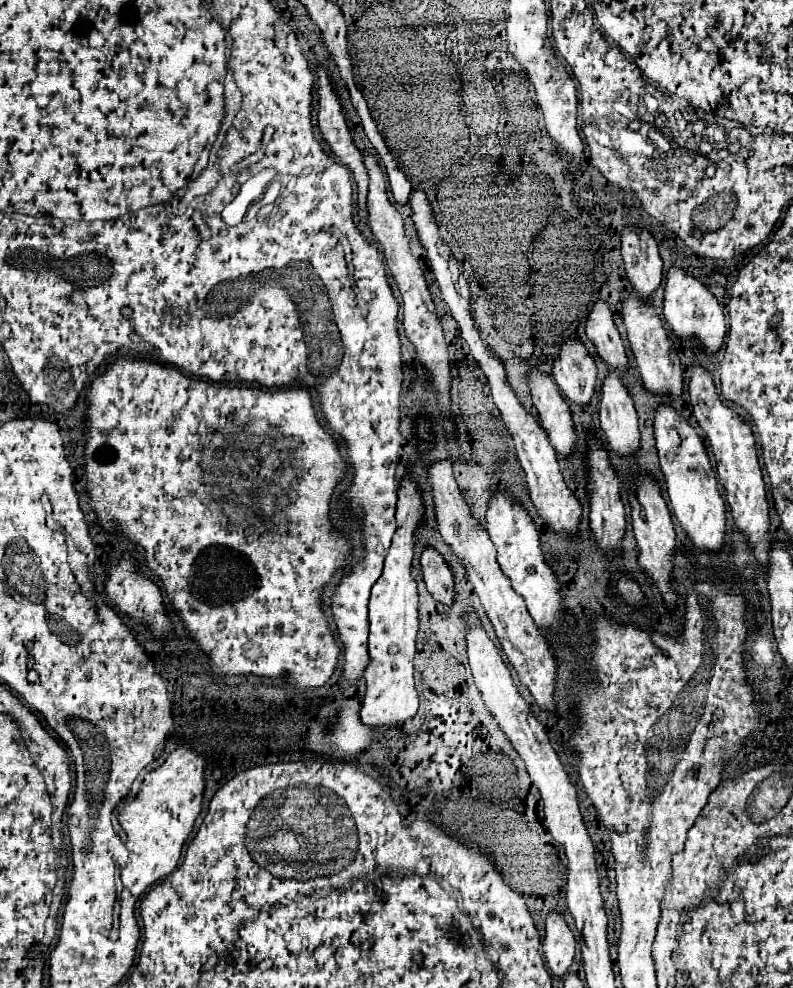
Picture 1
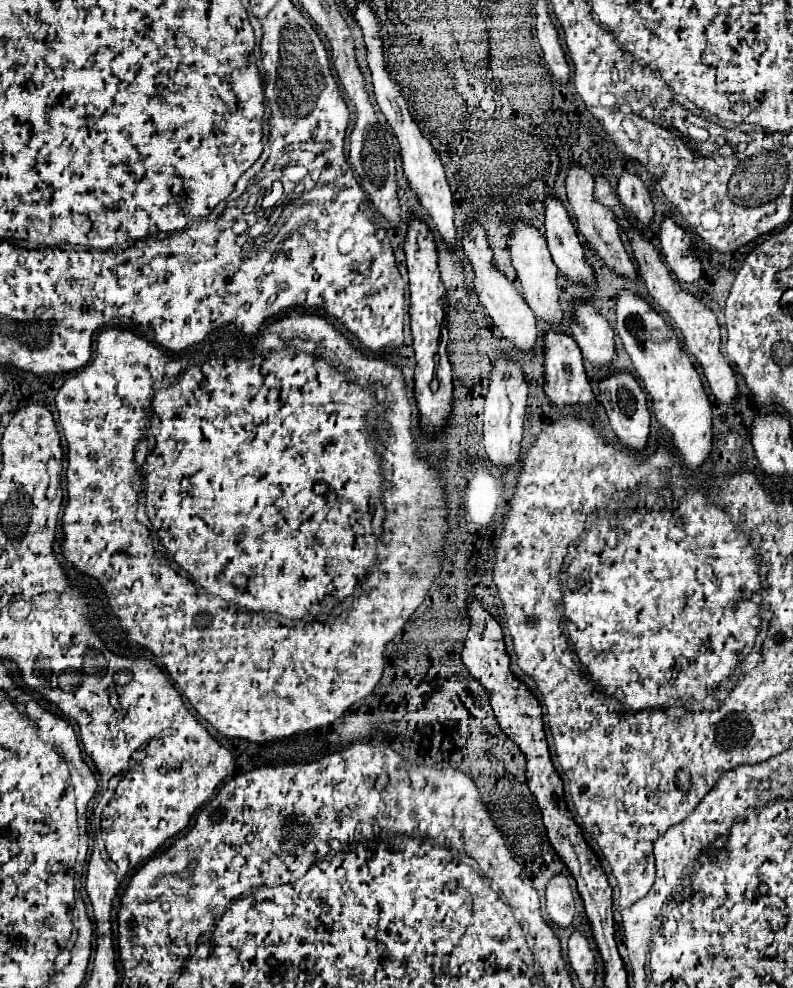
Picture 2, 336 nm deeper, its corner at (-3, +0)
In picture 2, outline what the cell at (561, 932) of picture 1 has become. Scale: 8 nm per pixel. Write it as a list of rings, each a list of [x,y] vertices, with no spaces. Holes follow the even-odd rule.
[[[553,876],[547,884],[547,912],[559,928],[567,928],[573,920],[575,906],[571,884],[565,876]]]

